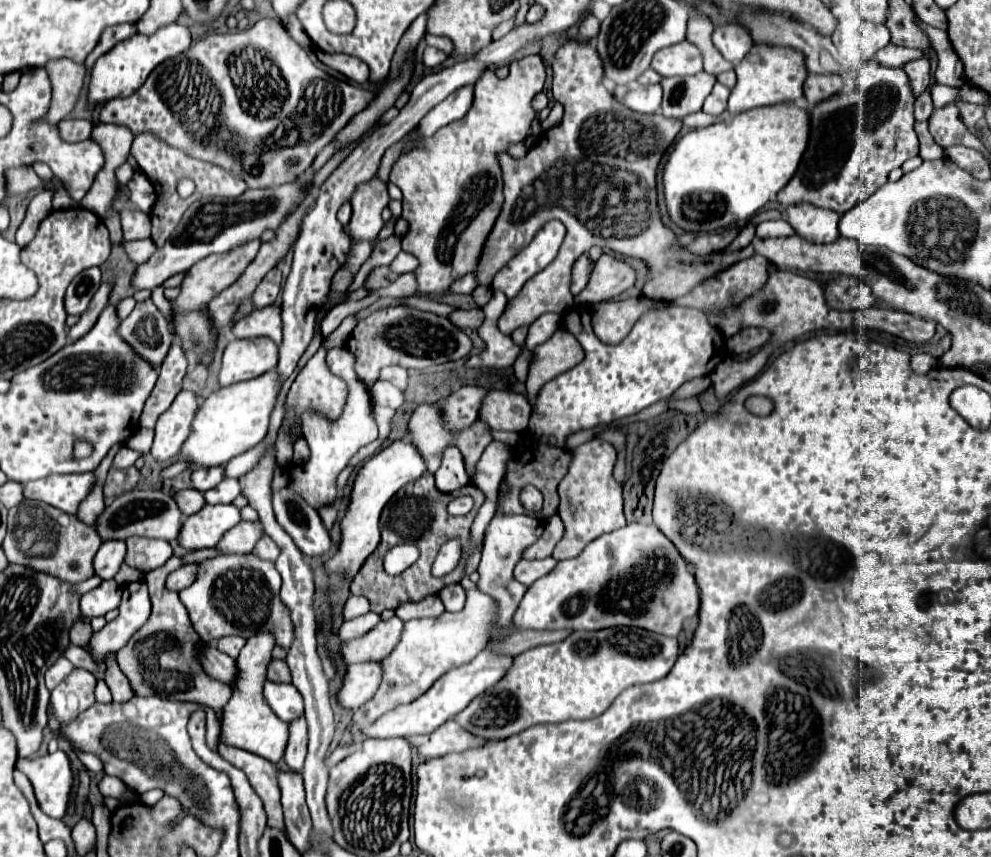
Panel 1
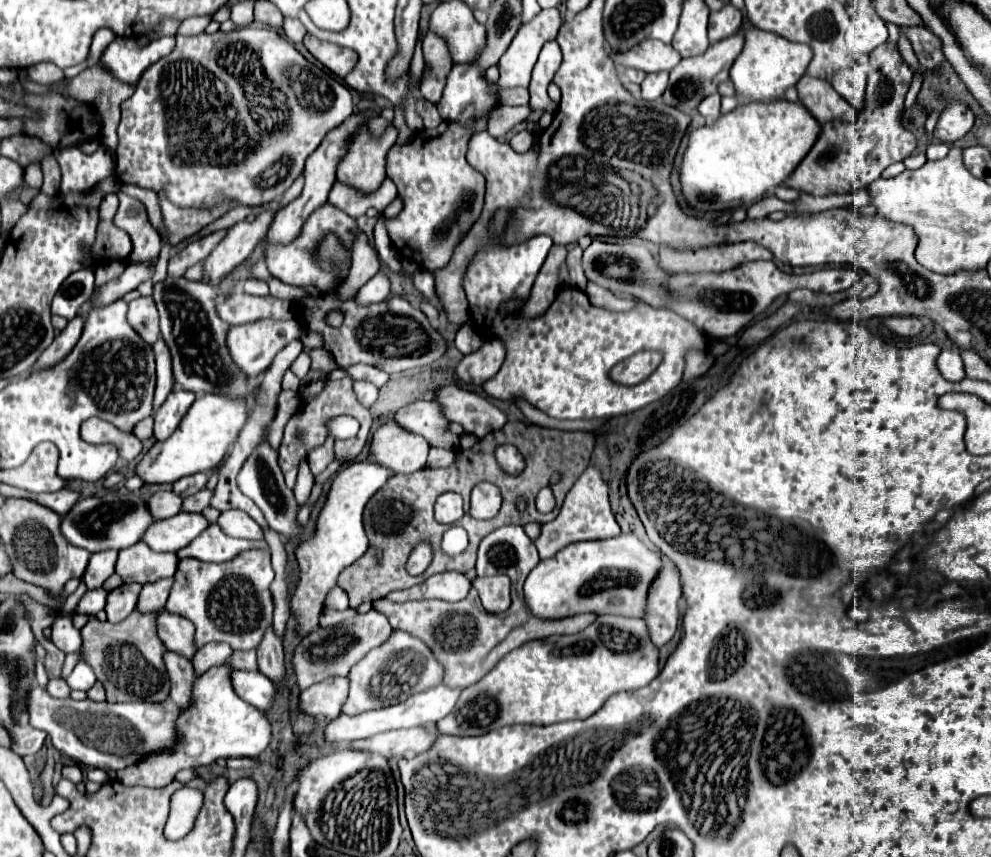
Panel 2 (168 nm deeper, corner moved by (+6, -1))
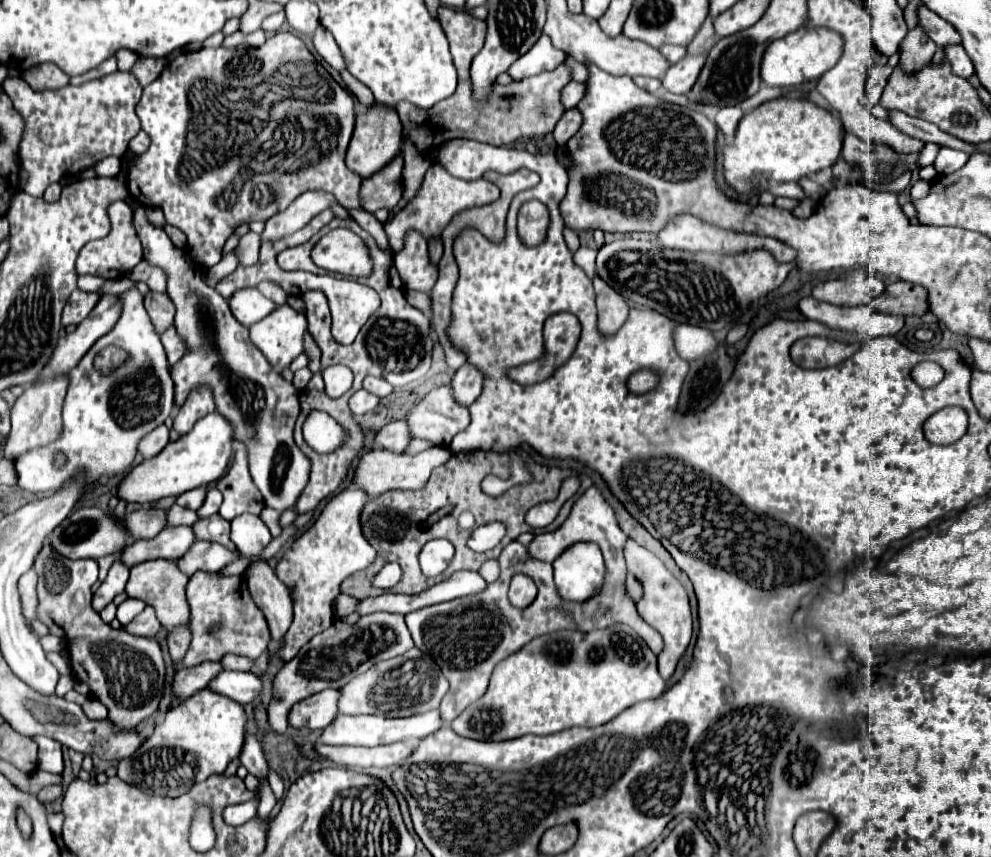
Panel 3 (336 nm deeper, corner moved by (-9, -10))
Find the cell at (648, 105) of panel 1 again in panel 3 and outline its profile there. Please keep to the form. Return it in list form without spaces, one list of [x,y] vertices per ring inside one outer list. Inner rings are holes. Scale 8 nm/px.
[[[685,56],[683,60],[679,60],[677,64],[673,64],[665,78],[663,78],[663,86],[673,92],[673,94],[687,94],[687,90],[691,90],[691,86],[695,84],[695,78],[699,76],[699,70],[703,68],[705,58],[691,58]]]

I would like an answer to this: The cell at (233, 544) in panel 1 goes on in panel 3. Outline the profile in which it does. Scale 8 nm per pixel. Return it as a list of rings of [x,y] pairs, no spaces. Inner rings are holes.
[[[199,540],[195,542],[195,546],[177,560],[177,566],[187,574],[195,574],[197,570],[207,570],[207,572],[219,572],[225,566],[233,564],[235,560],[239,560],[241,554],[227,550],[225,546],[217,544],[217,542],[207,542],[207,540]]]

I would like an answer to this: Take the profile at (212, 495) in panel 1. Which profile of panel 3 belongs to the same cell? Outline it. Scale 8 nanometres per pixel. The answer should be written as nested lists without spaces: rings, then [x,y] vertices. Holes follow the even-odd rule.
[[[173,504],[169,510],[167,510],[167,520],[171,526],[181,526],[181,524],[187,524],[187,526],[193,526],[197,520],[199,520],[199,514],[189,510],[189,508],[183,508],[179,504]]]

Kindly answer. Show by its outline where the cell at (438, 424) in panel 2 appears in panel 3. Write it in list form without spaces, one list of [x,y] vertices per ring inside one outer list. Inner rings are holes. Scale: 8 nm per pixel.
[[[397,420],[383,426],[375,438],[377,448],[387,448],[393,452],[403,452],[409,446],[409,442],[411,434],[409,434],[409,424],[405,420]]]

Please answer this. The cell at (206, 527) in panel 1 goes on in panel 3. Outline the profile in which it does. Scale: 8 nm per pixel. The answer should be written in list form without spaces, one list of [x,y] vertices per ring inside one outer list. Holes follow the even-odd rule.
[[[167,526],[151,540],[135,540],[131,548],[123,554],[123,562],[127,566],[135,566],[145,560],[179,560],[183,554],[191,550],[191,546],[197,542],[195,532],[191,526]]]

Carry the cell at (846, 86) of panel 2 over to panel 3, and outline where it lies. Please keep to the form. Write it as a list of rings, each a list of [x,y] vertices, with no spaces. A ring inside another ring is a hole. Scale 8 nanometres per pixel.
[[[887,110],[887,112],[889,112],[887,122],[889,122],[891,126],[895,126],[899,132],[907,134],[907,136],[919,138],[919,140],[923,140],[923,142],[937,142],[937,144],[941,144],[941,146],[965,150],[967,154],[973,154],[973,152],[975,152],[973,146],[969,146],[967,142],[959,142],[959,140],[951,138],[951,134],[943,134],[943,132],[941,132],[935,124],[931,124],[931,122],[925,122],[925,120],[907,116],[905,112],[899,112],[899,110]]]

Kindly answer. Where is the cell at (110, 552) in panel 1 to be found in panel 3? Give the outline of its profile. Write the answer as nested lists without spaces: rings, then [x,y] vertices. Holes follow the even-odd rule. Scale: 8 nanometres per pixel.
[[[115,560],[113,566],[109,568],[107,580],[97,588],[97,592],[93,596],[93,606],[97,612],[101,612],[119,592],[125,590],[127,578],[129,578],[129,568],[121,560]]]

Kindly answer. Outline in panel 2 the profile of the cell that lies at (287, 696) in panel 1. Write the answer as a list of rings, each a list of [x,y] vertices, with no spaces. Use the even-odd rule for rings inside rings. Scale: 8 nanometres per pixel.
[[[234,669],[230,673],[230,677],[232,677],[232,685],[236,689],[236,695],[240,699],[244,699],[246,703],[254,705],[260,711],[272,707],[272,701],[274,701],[274,685],[260,671],[248,673],[248,671],[242,671],[242,669],[240,671]]]

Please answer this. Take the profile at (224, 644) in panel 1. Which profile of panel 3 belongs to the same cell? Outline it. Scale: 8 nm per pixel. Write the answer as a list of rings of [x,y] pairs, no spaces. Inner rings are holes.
[[[203,662],[195,668],[183,668],[175,674],[173,682],[173,692],[177,694],[179,700],[189,698],[191,694],[207,688],[207,684],[217,678],[223,672],[221,662]]]

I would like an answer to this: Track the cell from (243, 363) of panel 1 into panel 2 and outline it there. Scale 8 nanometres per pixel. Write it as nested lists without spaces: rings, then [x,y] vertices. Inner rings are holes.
[[[292,319],[292,321],[254,321],[254,323],[248,323],[248,325],[230,327],[228,349],[230,349],[234,363],[248,377],[258,377],[258,375],[264,373],[264,369],[268,369],[268,365],[272,363],[276,353],[280,349],[284,349],[284,345],[288,345],[288,341],[294,341],[300,335],[302,335],[302,327],[296,319]]]

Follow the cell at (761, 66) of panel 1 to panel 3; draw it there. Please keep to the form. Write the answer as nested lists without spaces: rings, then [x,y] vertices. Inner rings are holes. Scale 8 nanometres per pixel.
[[[795,30],[787,38],[771,42],[761,60],[761,82],[771,88],[793,88],[811,80],[817,80],[831,70],[843,52],[843,40],[839,34],[827,30]]]

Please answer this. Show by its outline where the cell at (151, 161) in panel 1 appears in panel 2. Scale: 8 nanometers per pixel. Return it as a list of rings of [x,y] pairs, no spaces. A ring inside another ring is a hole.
[[[160,193],[160,203],[162,203],[162,213],[164,213],[164,225],[166,225],[168,239],[172,245],[180,243],[182,239],[190,237],[192,233],[198,233],[204,225],[222,217],[232,207],[232,205],[224,203],[218,207],[212,207],[212,209],[204,209],[204,211],[180,209],[180,207],[172,207],[172,203],[166,201],[166,197],[162,193]]]

